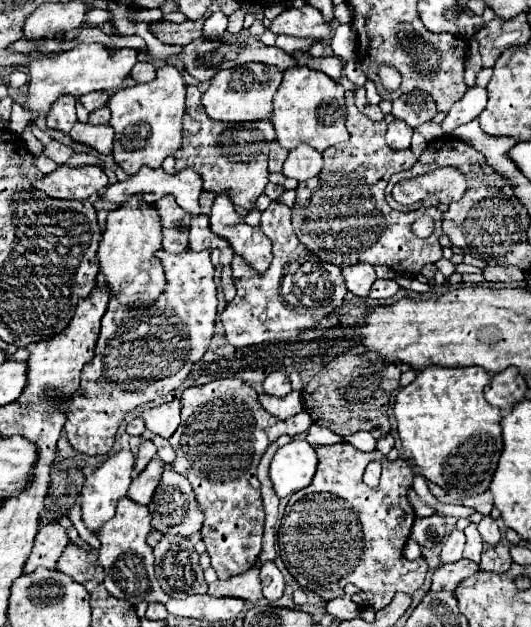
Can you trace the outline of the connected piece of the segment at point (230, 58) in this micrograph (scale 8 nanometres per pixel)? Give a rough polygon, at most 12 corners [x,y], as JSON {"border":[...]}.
{"border":[[250,34],[192,40],[178,54],[198,82],[246,62],[294,66]]}

